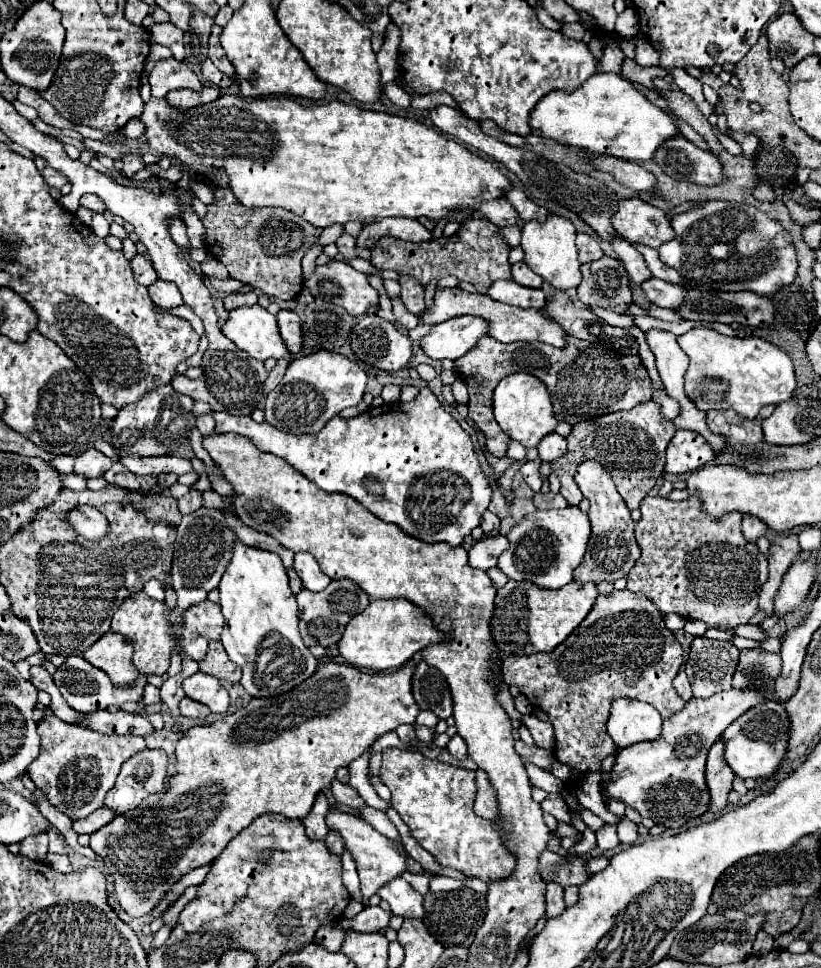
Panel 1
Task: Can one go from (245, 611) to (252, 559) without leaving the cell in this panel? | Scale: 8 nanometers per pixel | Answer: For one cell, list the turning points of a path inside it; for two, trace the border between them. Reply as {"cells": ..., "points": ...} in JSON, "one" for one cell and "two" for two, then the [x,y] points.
{"cells":"one","points":[[246,585]]}

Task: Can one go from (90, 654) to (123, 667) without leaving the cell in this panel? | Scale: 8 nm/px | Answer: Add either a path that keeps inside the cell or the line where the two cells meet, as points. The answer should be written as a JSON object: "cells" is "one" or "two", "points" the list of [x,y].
{"cells":"one","points":[[113,669]]}

